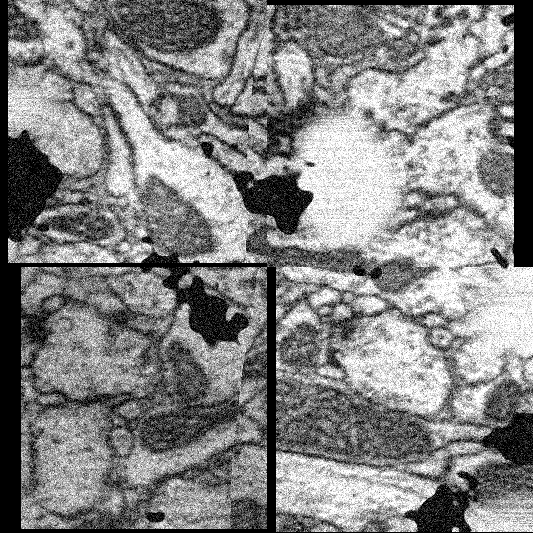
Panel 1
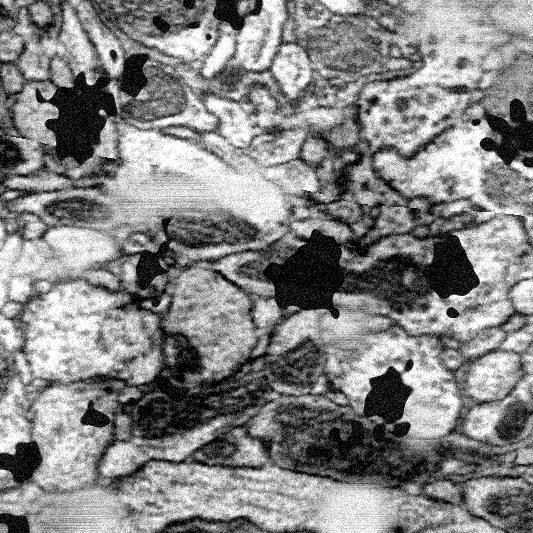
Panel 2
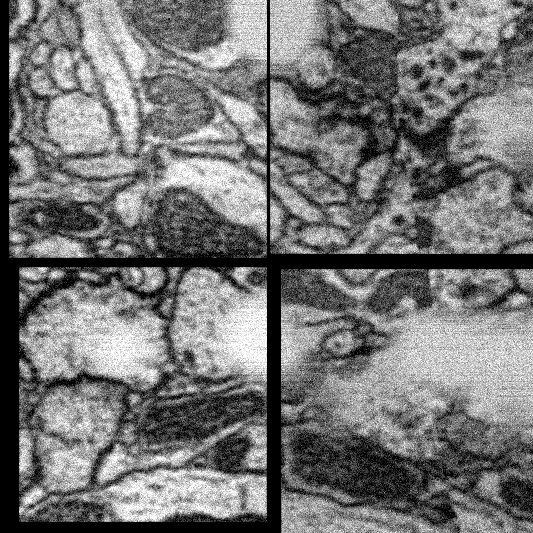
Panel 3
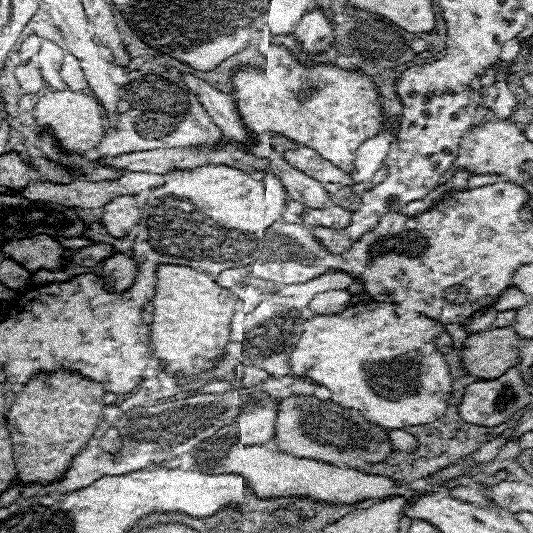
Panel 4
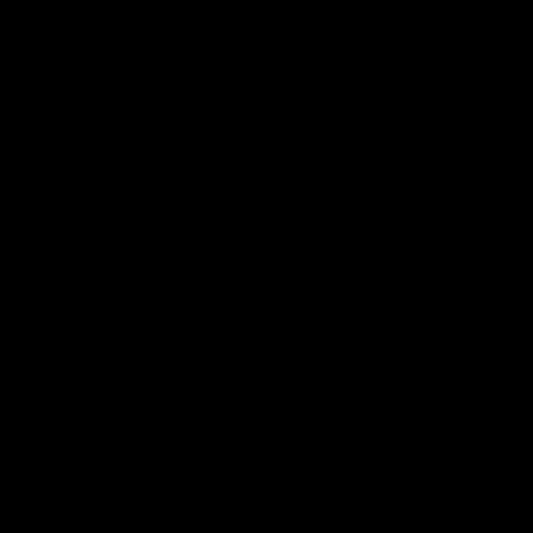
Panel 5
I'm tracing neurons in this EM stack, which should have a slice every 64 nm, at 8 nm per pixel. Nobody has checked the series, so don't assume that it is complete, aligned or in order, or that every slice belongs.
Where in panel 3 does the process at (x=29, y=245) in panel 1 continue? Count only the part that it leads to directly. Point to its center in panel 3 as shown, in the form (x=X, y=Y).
(x=16, y=237)

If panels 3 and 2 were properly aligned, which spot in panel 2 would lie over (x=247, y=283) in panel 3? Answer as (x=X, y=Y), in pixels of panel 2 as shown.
(x=243, y=276)

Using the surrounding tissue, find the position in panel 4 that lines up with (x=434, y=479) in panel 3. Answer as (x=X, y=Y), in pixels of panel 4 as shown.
(x=418, y=442)

